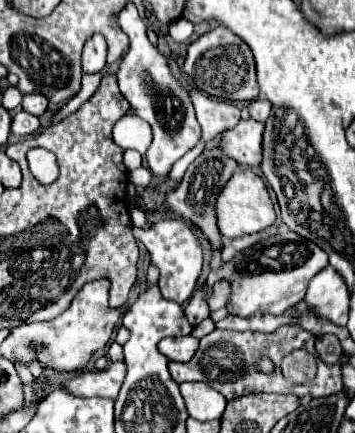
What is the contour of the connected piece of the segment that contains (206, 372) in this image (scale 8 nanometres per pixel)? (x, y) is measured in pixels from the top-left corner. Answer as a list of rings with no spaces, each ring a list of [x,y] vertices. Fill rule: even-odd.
[[[281,326],[271,334],[265,332],[235,332],[235,330],[213,330],[211,334],[201,338],[199,350],[187,364],[183,362],[169,362],[171,376],[177,384],[181,382],[205,382],[217,392],[221,392],[227,400],[235,400],[249,392],[275,392],[285,394],[285,378],[279,370],[283,354],[305,348],[307,352],[315,352],[315,336],[299,326]],[[259,356],[267,356],[273,360],[273,374],[257,372],[255,360]]]

